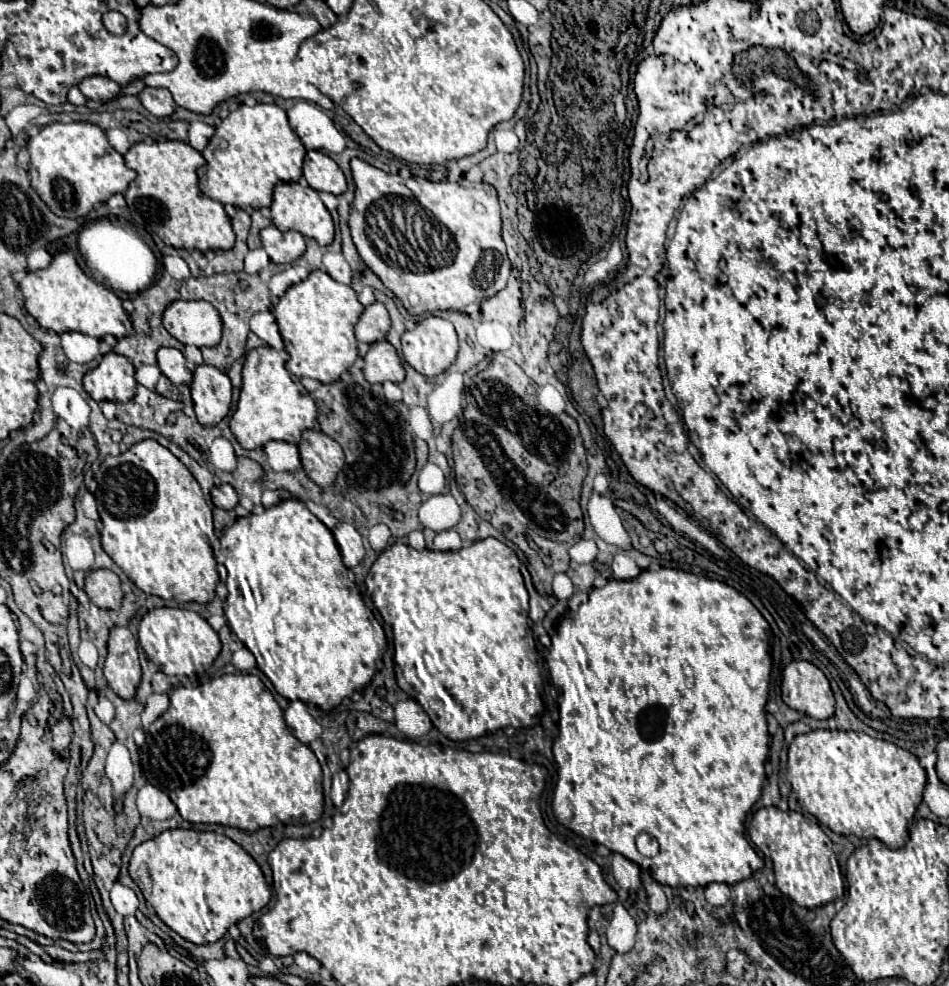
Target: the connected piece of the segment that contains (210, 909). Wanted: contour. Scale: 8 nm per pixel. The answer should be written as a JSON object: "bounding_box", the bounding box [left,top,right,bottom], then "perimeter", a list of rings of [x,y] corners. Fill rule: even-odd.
{"bounding_box":[129,831,271,945],"perimeter":[[[163,831],[135,847],[129,875],[159,919],[197,945],[219,941],[233,923],[263,909],[271,899],[271,889],[255,859],[229,837],[213,831]]]}

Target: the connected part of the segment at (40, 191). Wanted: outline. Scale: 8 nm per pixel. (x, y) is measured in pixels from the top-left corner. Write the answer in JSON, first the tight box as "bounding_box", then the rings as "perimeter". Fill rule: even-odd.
{"bounding_box":[27,123,137,219],"perimeter":[[[91,123],[45,125],[27,141],[27,151],[31,155],[31,187],[55,215],[67,219],[85,217],[97,203],[107,201],[115,193],[125,193],[137,175],[125,165],[123,155],[109,145],[105,133]]]}

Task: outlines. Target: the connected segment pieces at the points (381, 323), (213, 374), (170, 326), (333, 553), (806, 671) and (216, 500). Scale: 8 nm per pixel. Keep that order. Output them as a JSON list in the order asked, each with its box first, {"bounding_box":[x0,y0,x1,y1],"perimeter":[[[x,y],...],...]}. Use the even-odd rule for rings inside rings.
[{"bounding_box":[355,303,391,345],"perimeter":[[[373,303],[365,307],[359,323],[355,325],[355,335],[357,335],[357,341],[371,345],[377,341],[385,341],[389,327],[391,327],[391,319],[385,305]]]},{"bounding_box":[191,365,231,425],"perimeter":[[[199,365],[193,375],[191,395],[201,425],[217,425],[231,407],[231,381],[213,365]]]},{"bounding_box":[163,301,221,347],"perimeter":[[[175,301],[163,313],[165,329],[183,345],[215,347],[221,341],[219,311],[207,301]]]},{"bounding_box":[221,499,387,711],"perimeter":[[[287,499],[287,501],[283,501],[283,503],[279,503],[271,509],[265,509],[261,513],[253,513],[245,519],[237,519],[231,527],[225,529],[225,533],[221,537],[221,553],[225,555],[225,567],[227,573],[229,573],[225,580],[225,585],[229,589],[225,608],[225,616],[229,619],[229,627],[237,635],[237,639],[243,641],[245,647],[255,655],[257,667],[269,677],[269,681],[273,683],[273,687],[277,689],[279,695],[283,695],[289,701],[299,699],[299,701],[305,701],[305,703],[313,703],[313,705],[321,707],[323,711],[329,711],[335,705],[339,705],[345,697],[351,697],[354,692],[362,690],[371,682],[373,675],[375,675],[375,665],[383,657],[385,647],[387,647],[385,631],[377,623],[373,613],[365,607],[365,603],[361,599],[359,591],[357,591],[357,585],[351,581],[351,573],[341,561],[341,553],[339,553],[339,547],[337,547],[337,541],[335,541],[333,533],[307,509],[307,505],[303,501]]]},{"bounding_box":[783,661,835,719],"perimeter":[[[793,661],[783,671],[783,701],[813,719],[829,719],[835,713],[835,697],[827,677],[807,661]]]},{"bounding_box":[211,485,239,509],"perimeter":[[[217,485],[211,489],[211,501],[215,507],[219,509],[235,509],[239,499],[237,499],[237,491],[231,485]]]}]

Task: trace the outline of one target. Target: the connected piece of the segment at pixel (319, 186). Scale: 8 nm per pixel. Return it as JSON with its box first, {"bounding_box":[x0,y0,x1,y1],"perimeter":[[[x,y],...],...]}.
{"bounding_box":[303,151,347,195],"perimeter":[[[307,151],[303,173],[315,191],[341,195],[347,191],[347,181],[339,165],[321,151]]]}

